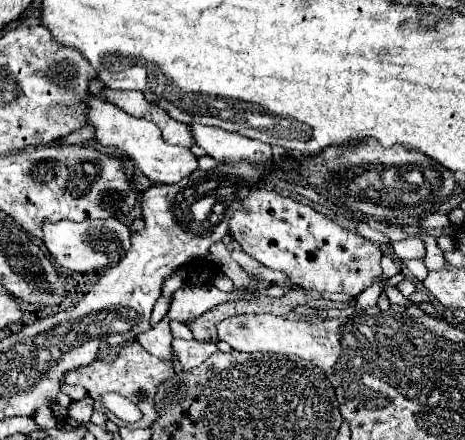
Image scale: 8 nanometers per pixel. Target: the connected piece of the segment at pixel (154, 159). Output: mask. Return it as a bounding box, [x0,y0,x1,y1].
[88,95,198,185]

